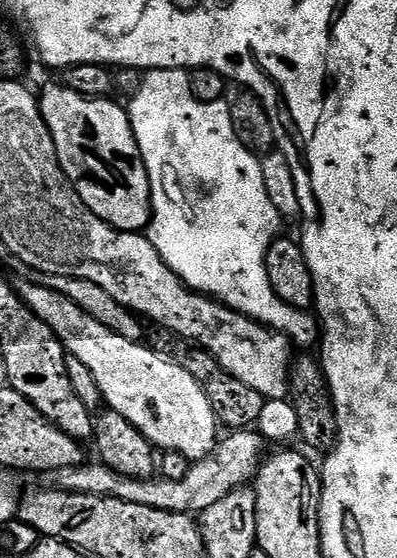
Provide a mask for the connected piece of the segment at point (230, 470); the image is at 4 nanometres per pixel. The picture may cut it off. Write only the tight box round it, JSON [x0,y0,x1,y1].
[55,428,267,515]

